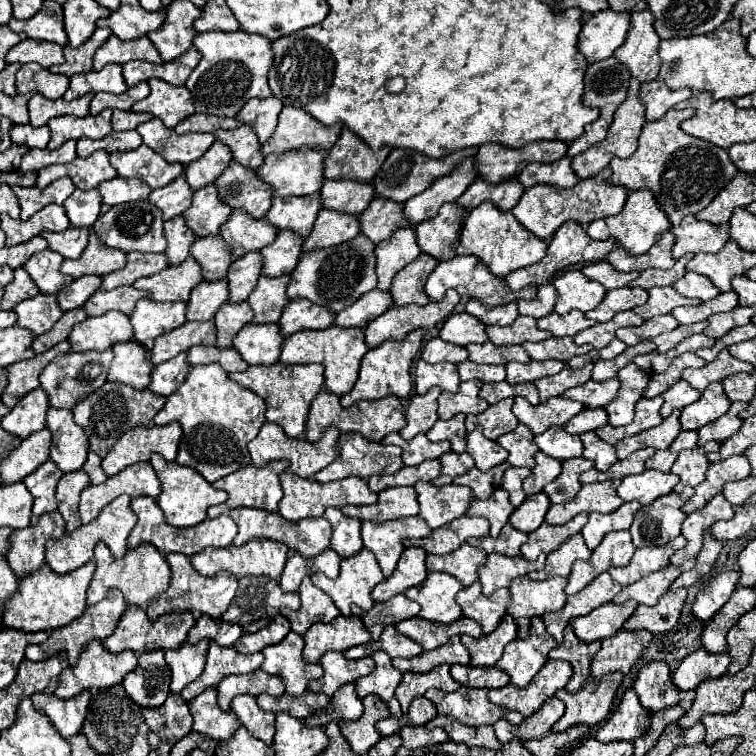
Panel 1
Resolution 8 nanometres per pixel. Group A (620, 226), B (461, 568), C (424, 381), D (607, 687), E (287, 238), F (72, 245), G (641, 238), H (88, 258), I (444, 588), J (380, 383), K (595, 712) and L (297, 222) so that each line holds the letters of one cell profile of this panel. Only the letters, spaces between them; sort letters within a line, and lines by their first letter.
A G
B
C
D K
E
F
H
I
J
L

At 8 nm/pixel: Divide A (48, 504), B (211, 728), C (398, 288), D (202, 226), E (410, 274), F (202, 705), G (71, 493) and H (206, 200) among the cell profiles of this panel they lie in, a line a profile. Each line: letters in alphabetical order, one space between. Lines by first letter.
A
B F
C E
D H
G

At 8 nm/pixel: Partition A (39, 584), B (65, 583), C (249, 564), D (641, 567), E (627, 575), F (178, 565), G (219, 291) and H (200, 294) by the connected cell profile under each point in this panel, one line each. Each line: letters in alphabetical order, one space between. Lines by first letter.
A B
C
D E
F
G H

